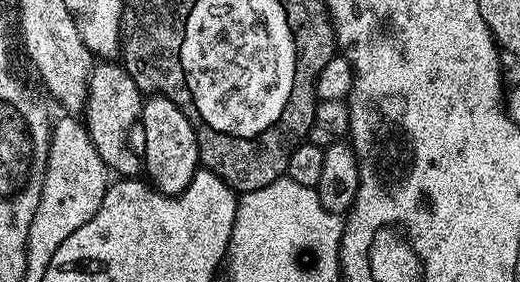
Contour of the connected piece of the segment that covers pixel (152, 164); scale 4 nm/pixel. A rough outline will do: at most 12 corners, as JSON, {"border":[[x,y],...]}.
{"border":[[165,95],[145,98],[140,160],[177,197],[200,168],[194,124]]}

